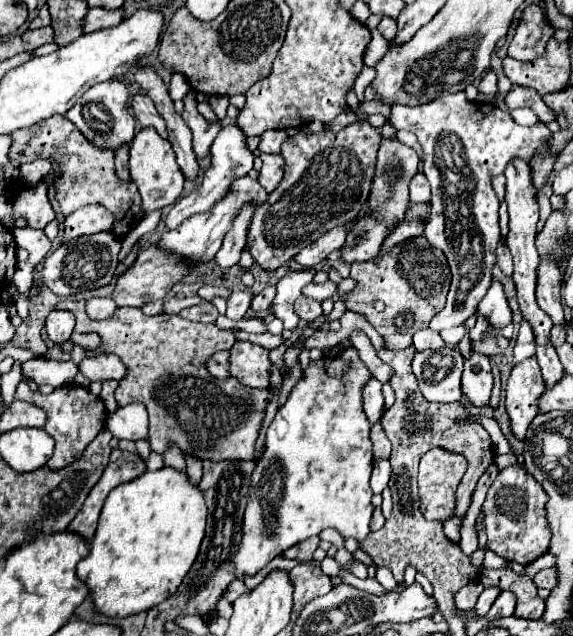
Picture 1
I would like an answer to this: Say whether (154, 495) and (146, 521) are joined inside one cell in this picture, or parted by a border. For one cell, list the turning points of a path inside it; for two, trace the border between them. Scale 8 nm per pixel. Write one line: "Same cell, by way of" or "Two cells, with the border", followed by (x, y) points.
Same cell, by way of (151, 508)

